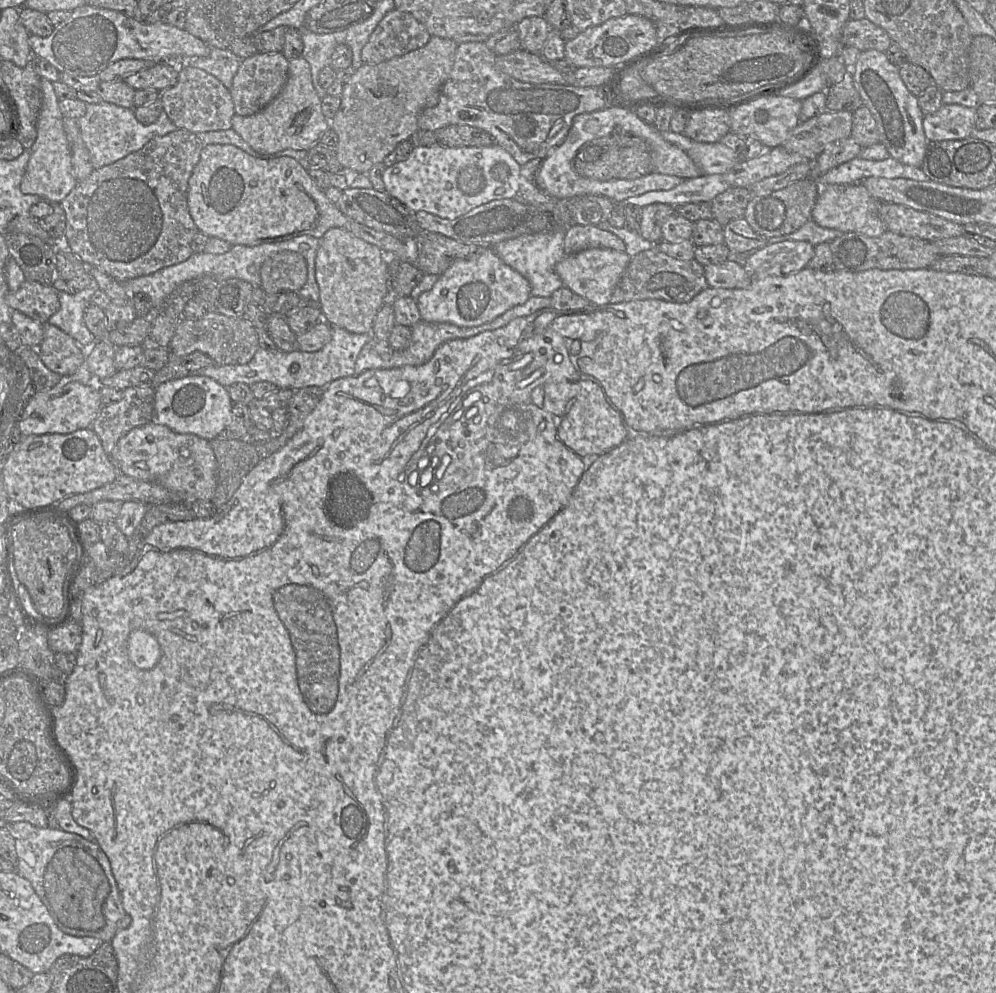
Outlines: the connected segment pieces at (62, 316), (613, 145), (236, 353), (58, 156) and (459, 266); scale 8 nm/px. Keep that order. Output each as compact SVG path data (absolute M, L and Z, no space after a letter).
M93 284L76 294L59 292L60 309L48 320L49 324L63 330L85 349L96 342L95 336L84 321L84 311L91 303L91 298L97 289L98 286Z
M612 132L583 144L572 160L572 168L582 177L600 181L636 179L654 172L649 144L644 139L625 132Z
M213 311L198 319L181 319L168 349L171 356L177 357L204 353L214 361L213 365L243 365L253 358L259 347L257 329L249 320Z
M41 78L43 104L37 121L37 137L30 149L30 159L21 182L24 194L36 194L50 203L61 203L78 185L72 167L70 143L64 131L63 115L59 109L53 83Z
M480 247L466 259L455 261L432 289L420 294L417 305L421 320L473 327L488 323L531 296L531 286L520 273L505 264L492 247Z

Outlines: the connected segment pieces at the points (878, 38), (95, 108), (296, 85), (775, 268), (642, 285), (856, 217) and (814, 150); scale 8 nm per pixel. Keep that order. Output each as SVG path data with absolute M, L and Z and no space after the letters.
M866 17L849 19L842 28L840 41L843 46L855 47L859 51L874 49L886 52L892 44L889 34Z
M104 100L100 104L88 103L86 113L77 121L94 169L112 164L130 153L140 150L154 137L163 136L178 129L165 110L162 110L154 123L145 125L136 118L134 108L122 107Z
M301 56L289 60L288 78L280 93L263 109L249 115L234 114L232 129L259 153L275 153L285 149L308 150L320 142L330 122L322 113L322 99L311 77L310 64Z
M806 241L776 242L751 252L742 264L753 278L787 276L807 267L814 248Z
M653 247L631 258L613 290L610 303L645 299L660 299L674 303L685 303L692 300L708 287L709 285L704 274L704 266L694 258L691 260L678 260Z
M861 183L824 186L812 210L811 219L819 226L842 233L855 232L869 237L878 237L887 231L879 217L881 201L877 200Z
M827 111L801 121L781 145L787 151L814 161L826 146L838 139L850 137L853 112Z

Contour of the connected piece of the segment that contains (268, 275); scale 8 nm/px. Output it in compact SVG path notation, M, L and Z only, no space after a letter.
M282 251L268 257L260 269L261 287L275 294L298 292L307 281L307 262L298 252Z

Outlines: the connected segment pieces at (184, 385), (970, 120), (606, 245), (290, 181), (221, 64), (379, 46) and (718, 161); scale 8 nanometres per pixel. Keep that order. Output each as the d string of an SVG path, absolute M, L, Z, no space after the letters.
M200 375L172 379L155 389L154 415L151 422L165 425L177 433L195 434L214 440L231 422L232 400L226 387Z
M943 104L933 114L923 118L923 129L928 141L961 140L973 136L976 108L959 104Z
M574 225L566 233L563 243L565 255L592 248L613 249L624 252L624 241L615 234L595 225Z
M232 144L204 145L188 186L188 208L198 230L232 246L256 246L302 235L320 240L329 229L341 228L377 246L391 259L415 266L418 258L415 239L397 238L344 215L316 185L307 166L289 156L262 159Z
M211 48L208 56L190 58L185 63L179 64L190 64L212 74L230 90L233 77L242 60L243 58L240 58L228 48Z
M394 8L369 37L361 58L364 64L376 65L425 46L431 37L413 15Z
M671 130L662 132L663 138L684 150L703 175L724 174L735 167L740 161L737 154L721 143L696 142L684 133Z

